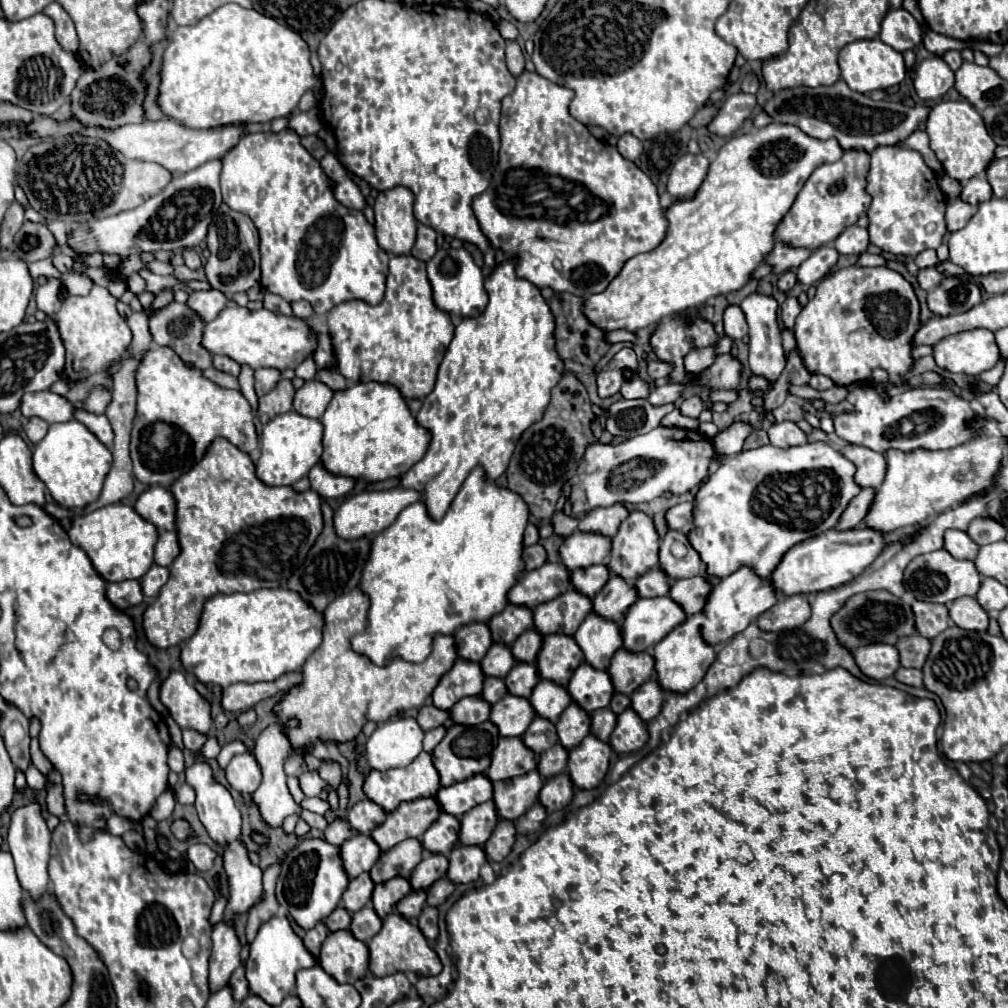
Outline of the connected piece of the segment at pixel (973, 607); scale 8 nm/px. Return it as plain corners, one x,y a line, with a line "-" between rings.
959,597
949,605
949,615
955,625
971,631
987,631
989,615
975,597

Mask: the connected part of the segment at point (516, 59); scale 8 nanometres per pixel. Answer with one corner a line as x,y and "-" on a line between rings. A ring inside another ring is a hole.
507,41
507,49
505,51
507,51
507,67
509,67
509,73
513,77
519,77
525,71
525,61
523,61
521,47
515,41

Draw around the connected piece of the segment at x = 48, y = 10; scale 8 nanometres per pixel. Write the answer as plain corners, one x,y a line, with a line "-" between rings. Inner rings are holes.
53,1
53,3
49,3
43,9
43,13
53,19
53,23
55,23
55,37
61,43
61,47
75,53
77,51
77,33
75,33
71,17
63,11
63,7
57,1

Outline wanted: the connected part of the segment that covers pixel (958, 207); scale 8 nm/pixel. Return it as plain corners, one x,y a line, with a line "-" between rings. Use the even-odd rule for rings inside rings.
949,199
947,201
947,213
945,213
947,229
951,233
961,229
975,215
975,211
977,211
977,205
971,205
971,203
963,201
963,199

